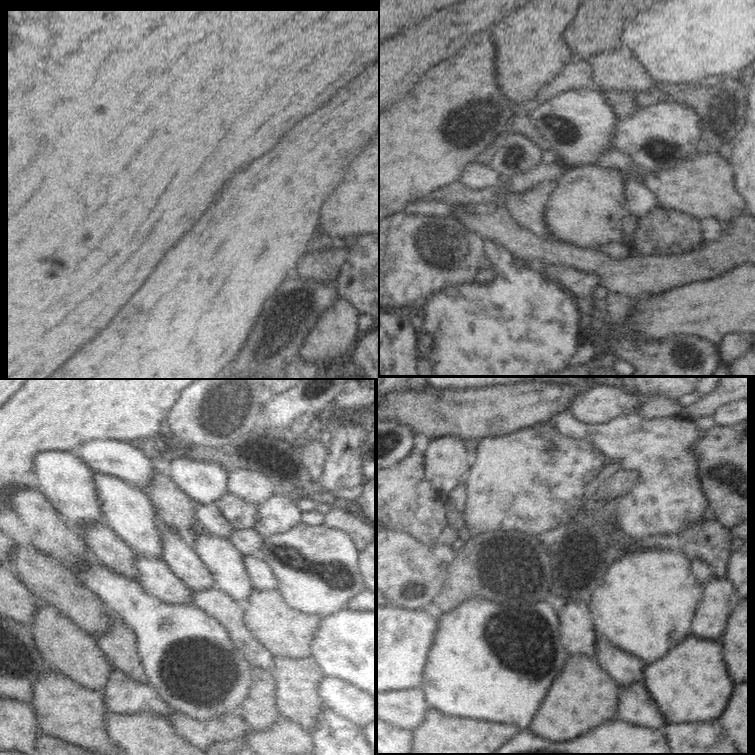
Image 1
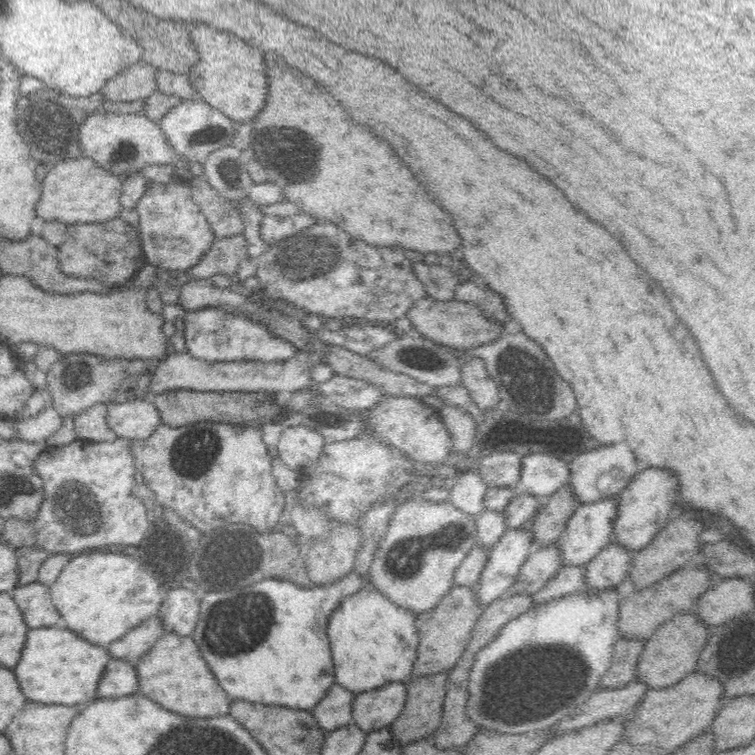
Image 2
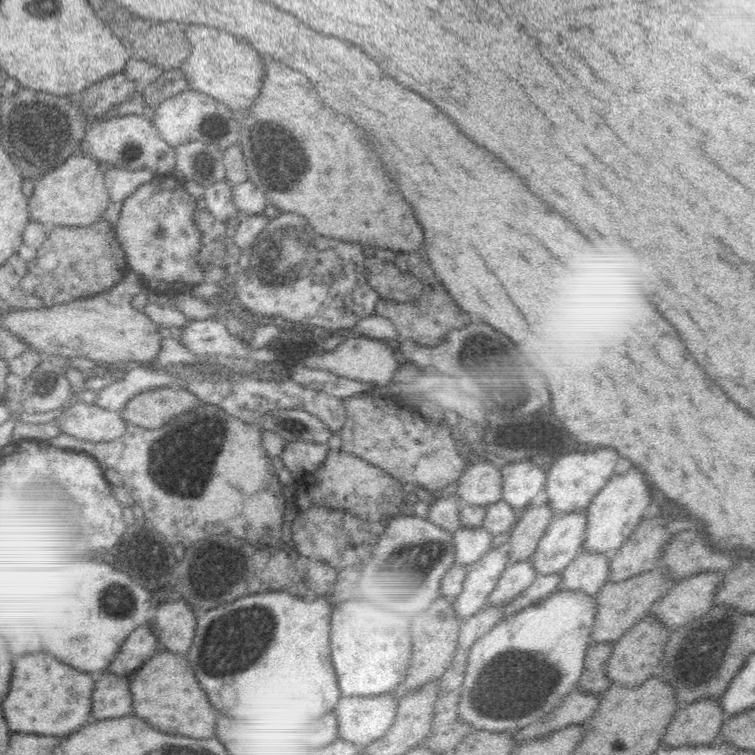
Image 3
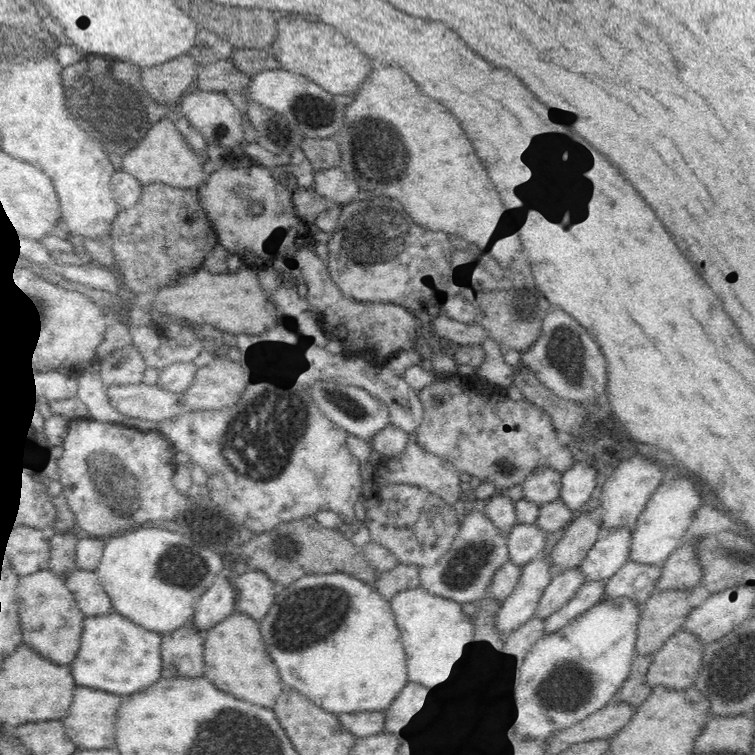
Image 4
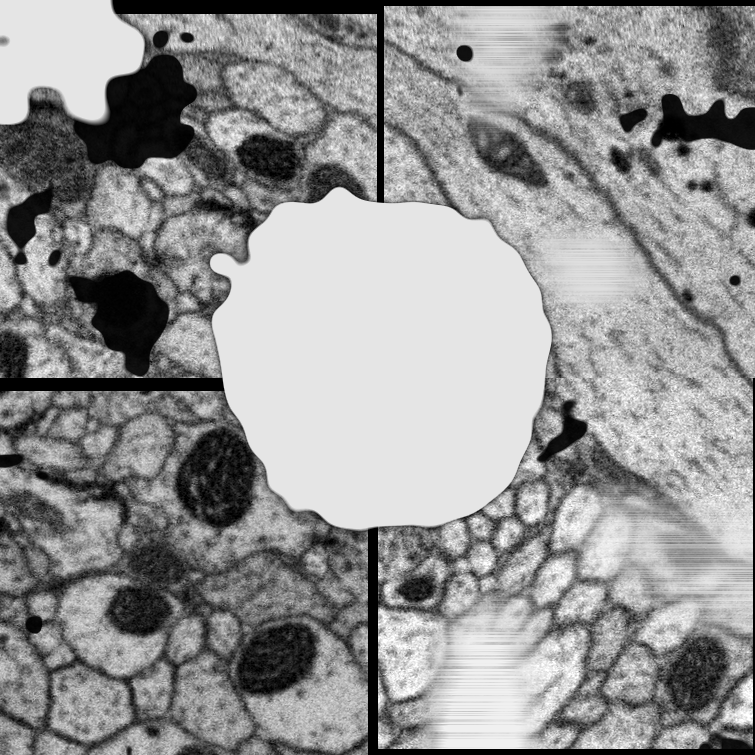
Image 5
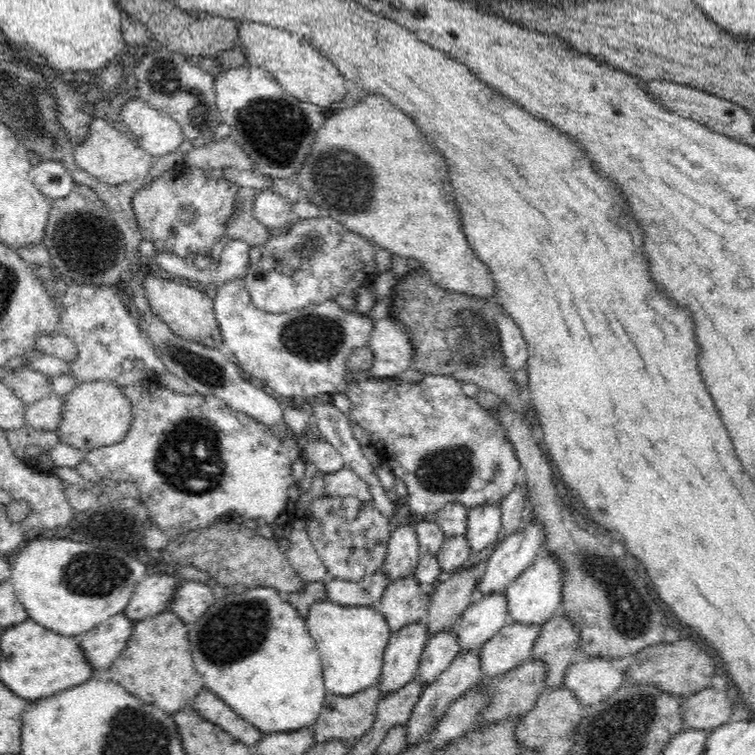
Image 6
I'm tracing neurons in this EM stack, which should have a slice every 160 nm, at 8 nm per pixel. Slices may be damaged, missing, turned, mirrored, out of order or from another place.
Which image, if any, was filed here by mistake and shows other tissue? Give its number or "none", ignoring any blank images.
none

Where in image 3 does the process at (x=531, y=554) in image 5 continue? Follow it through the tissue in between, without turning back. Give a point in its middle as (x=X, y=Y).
(x=528, y=531)

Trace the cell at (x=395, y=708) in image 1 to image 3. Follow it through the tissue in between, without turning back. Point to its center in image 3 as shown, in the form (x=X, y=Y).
(x=325, y=731)

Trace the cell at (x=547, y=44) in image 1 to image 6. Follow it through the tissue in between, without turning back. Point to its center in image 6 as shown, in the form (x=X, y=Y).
(x=307, y=76)

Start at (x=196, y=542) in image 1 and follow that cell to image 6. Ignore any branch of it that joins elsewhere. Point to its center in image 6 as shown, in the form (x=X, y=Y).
(x=405, y=651)

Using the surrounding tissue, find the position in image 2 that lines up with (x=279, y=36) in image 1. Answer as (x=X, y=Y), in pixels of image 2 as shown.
(x=487, y=38)

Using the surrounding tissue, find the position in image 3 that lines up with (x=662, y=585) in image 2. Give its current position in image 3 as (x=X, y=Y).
(x=650, y=573)

